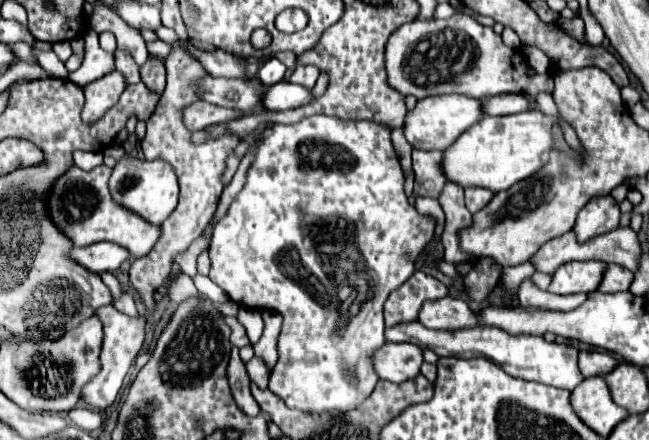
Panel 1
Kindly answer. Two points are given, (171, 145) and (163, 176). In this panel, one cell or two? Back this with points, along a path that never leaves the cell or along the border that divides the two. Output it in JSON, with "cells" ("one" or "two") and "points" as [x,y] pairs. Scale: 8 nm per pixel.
{"cells":"two","points":[[141,156],[148,161],[160,160],[171,165],[178,178],[179,201],[177,207],[160,226]]}

